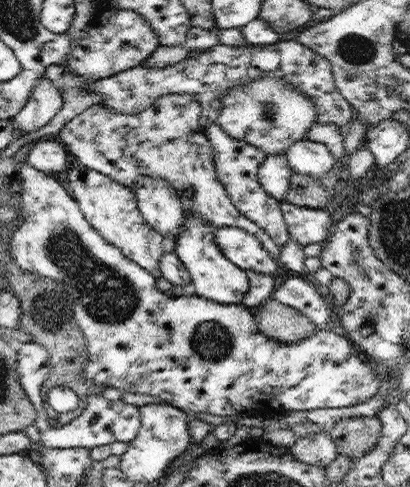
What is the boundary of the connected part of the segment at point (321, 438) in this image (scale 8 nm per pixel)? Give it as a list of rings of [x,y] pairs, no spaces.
[[[325,429],[309,436],[297,437],[291,452],[297,460],[315,464],[322,469],[328,467],[338,453],[330,432]]]

